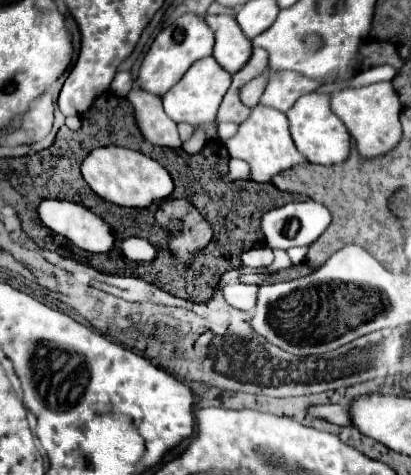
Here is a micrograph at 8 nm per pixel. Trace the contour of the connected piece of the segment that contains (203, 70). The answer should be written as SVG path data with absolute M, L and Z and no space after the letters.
M204 57L200 61L196 61L188 73L180 79L178 85L174 85L164 97L162 97L162 103L164 103L164 111L168 113L170 119L174 119L176 123L190 123L192 127L204 127L206 133L208 133L208 139L214 139L218 137L216 135L216 125L214 125L214 119L216 119L216 113L218 113L218 107L224 99L224 93L228 91L230 87L230 81L232 77L220 69L220 65L216 63L214 57Z

